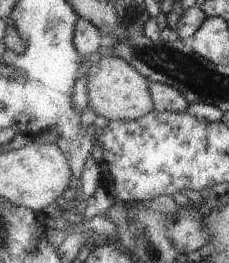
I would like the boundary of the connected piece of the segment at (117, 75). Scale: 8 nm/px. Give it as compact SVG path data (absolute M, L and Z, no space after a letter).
M102 56L97 63L91 64L86 74L88 75L88 106L96 115L110 121L116 121L116 119L135 120L144 118L145 115L155 110L153 92L150 91L153 82L123 59L115 56Z

